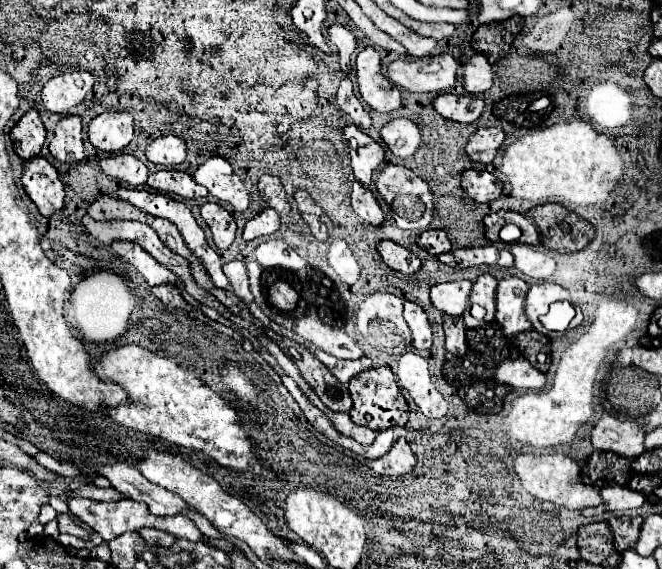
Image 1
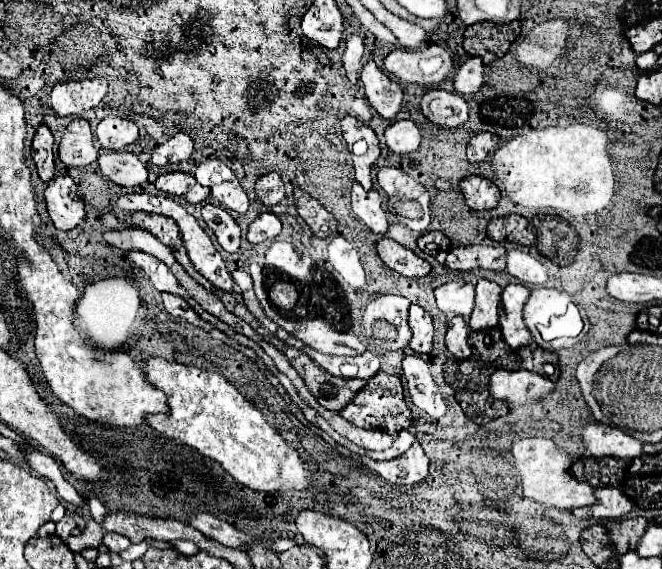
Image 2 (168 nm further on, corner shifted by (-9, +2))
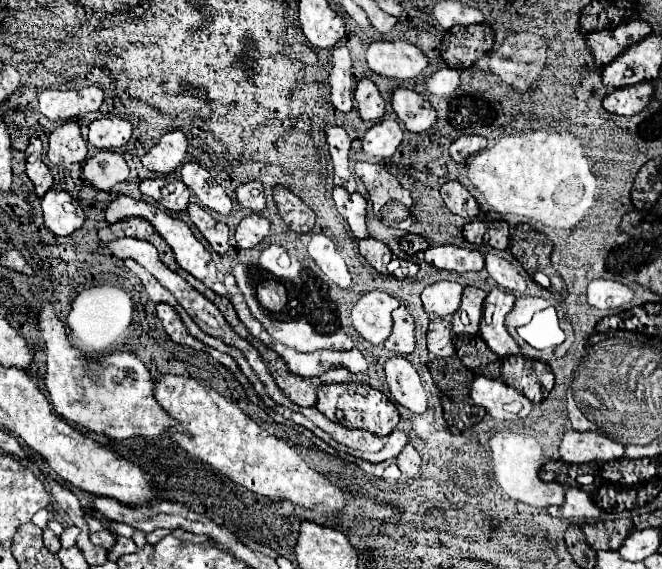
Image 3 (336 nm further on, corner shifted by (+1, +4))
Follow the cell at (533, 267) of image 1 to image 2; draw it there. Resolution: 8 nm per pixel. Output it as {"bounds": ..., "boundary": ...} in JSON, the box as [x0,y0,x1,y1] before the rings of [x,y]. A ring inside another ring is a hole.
{"bounds":[506,250,548,286],"boundary":[[[508,250],[506,272],[528,286],[542,286],[548,276],[546,268],[536,256],[528,252],[520,252],[520,250]]]}

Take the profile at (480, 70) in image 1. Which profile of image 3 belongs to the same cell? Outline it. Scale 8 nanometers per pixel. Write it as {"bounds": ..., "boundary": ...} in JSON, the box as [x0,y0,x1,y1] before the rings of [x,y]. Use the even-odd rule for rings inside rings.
{"bounds":[426,68,460,96],"boundary":[[[442,68],[438,72],[434,72],[430,78],[426,78],[426,90],[430,94],[438,94],[438,96],[448,96],[452,94],[460,84],[460,70],[458,68]]]}

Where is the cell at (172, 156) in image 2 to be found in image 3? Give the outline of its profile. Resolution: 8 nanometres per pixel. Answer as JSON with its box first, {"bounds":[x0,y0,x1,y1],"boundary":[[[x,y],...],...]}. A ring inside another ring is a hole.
{"bounds":[142,132,188,174],"boundary":[[[168,132],[150,152],[142,156],[142,164],[144,168],[154,170],[154,172],[162,172],[162,174],[174,172],[180,166],[186,154],[186,148],[188,144],[182,132]]]}

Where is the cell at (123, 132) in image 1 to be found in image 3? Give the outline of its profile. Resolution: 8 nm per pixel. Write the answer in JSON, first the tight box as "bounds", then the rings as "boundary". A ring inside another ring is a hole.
{"bounds":[88,118,132,148],"boundary":[[[100,118],[88,126],[88,140],[96,148],[120,148],[130,140],[132,124],[124,118]]]}

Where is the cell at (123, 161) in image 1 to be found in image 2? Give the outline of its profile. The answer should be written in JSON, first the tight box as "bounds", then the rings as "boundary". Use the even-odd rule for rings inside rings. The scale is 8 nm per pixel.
{"bounds":[98,152,148,186],"boundary":[[[104,152],[98,158],[98,166],[118,186],[138,186],[148,180],[146,166],[132,152]]]}

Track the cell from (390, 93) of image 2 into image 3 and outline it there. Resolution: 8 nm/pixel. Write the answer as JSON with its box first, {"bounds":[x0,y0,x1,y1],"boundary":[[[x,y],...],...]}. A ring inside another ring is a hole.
{"bounds":[354,78,384,120],"boundary":[[[362,78],[356,86],[354,100],[362,120],[380,120],[384,116],[384,98],[370,78]]]}

